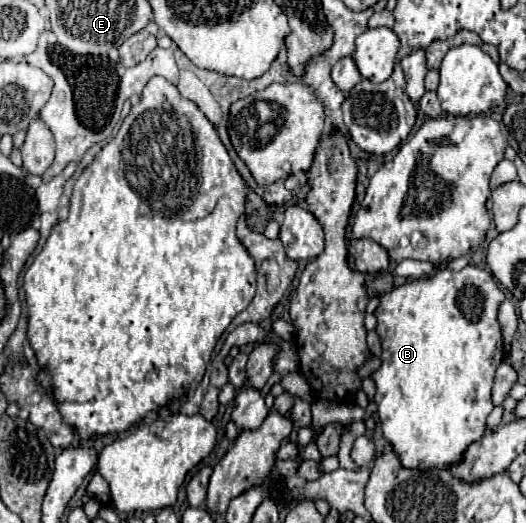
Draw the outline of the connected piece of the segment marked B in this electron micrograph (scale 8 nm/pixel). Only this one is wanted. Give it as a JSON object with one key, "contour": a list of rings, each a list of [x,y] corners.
{"contour":[[[471,264],[459,272],[444,269],[431,274],[431,276],[425,276],[425,278],[409,280],[403,286],[393,288],[391,292],[381,296],[381,304],[375,310],[375,318],[377,318],[375,330],[379,334],[383,352],[381,352],[381,366],[379,366],[379,370],[375,370],[371,374],[371,378],[373,378],[375,388],[377,388],[375,404],[379,408],[379,420],[383,426],[383,434],[393,444],[395,452],[401,456],[401,464],[405,464],[405,468],[449,468],[451,464],[461,460],[461,452],[465,452],[465,448],[469,444],[477,442],[485,434],[485,420],[493,410],[493,402],[491,402],[493,376],[495,376],[495,368],[503,360],[503,336],[501,336],[499,320],[497,320],[497,310],[499,310],[503,300],[505,300],[505,292],[497,284],[497,280],[491,276],[491,272]]]}

